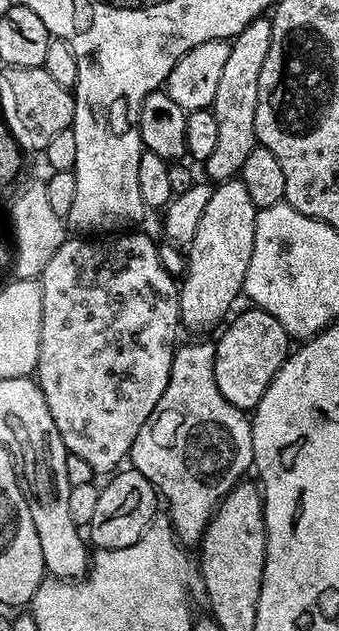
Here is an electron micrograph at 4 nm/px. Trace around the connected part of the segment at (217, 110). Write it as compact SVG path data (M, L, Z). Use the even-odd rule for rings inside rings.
M269 17L254 18L230 42L228 60L216 87L213 111L216 116L216 148L204 163L205 176L211 183L237 179L244 168L244 159L259 145L256 136L256 104L260 92L260 72L268 47L272 45L272 21Z

